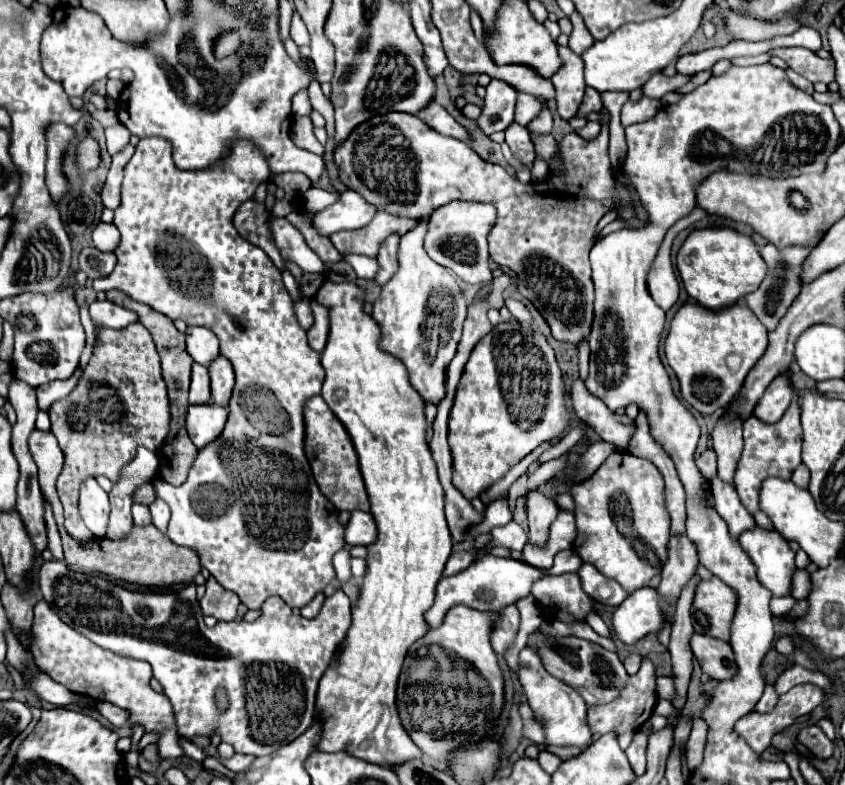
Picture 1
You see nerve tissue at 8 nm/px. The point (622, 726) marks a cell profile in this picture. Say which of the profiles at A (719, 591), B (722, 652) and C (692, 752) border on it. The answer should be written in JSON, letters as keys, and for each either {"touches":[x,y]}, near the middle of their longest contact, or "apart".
{"A":"apart","B":"apart","C":"apart"}

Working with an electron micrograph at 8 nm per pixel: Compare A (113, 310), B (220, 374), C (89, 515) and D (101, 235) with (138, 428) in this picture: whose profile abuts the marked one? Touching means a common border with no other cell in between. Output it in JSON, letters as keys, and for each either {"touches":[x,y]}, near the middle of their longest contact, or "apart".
{"A":{"touches":[117,329]},"B":"apart","C":{"touches":[79,509]},"D":"apart"}

